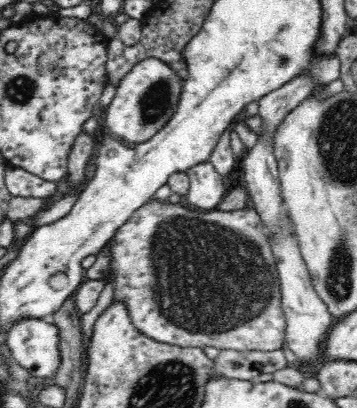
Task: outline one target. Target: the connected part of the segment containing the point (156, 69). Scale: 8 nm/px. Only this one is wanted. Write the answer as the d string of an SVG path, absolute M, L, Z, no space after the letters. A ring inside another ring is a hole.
M157 57L143 59L122 76L103 123L109 133L122 137L128 143L139 144L151 139L178 109L182 83L182 77L167 62Z

